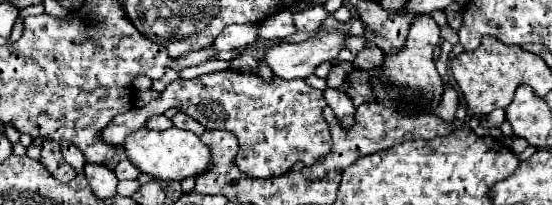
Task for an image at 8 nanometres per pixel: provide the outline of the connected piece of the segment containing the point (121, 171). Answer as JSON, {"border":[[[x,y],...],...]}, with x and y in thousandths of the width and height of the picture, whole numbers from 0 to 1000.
{"border":[[[230,776],[216,785],[216,795],[212,795],[212,815],[208,815],[205,834],[208,834],[212,873],[248,873],[248,854],[255,844],[255,834],[248,834],[248,815],[245,815],[241,795],[234,795]]]}

